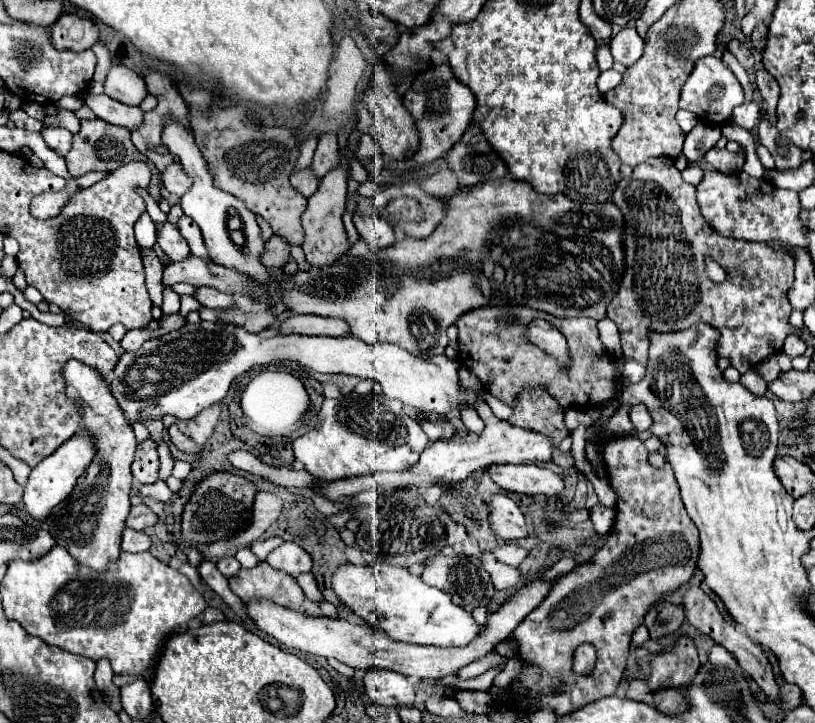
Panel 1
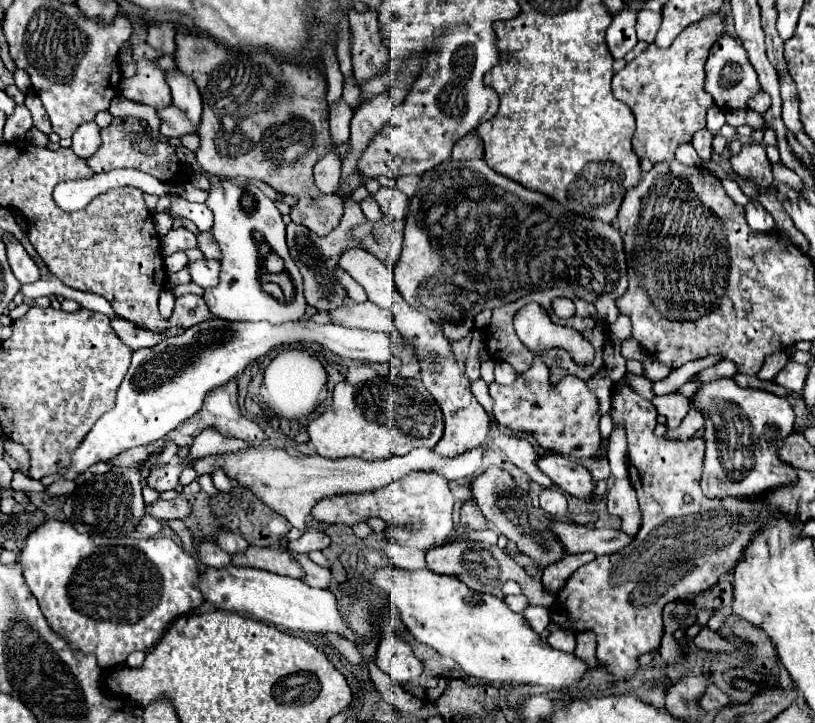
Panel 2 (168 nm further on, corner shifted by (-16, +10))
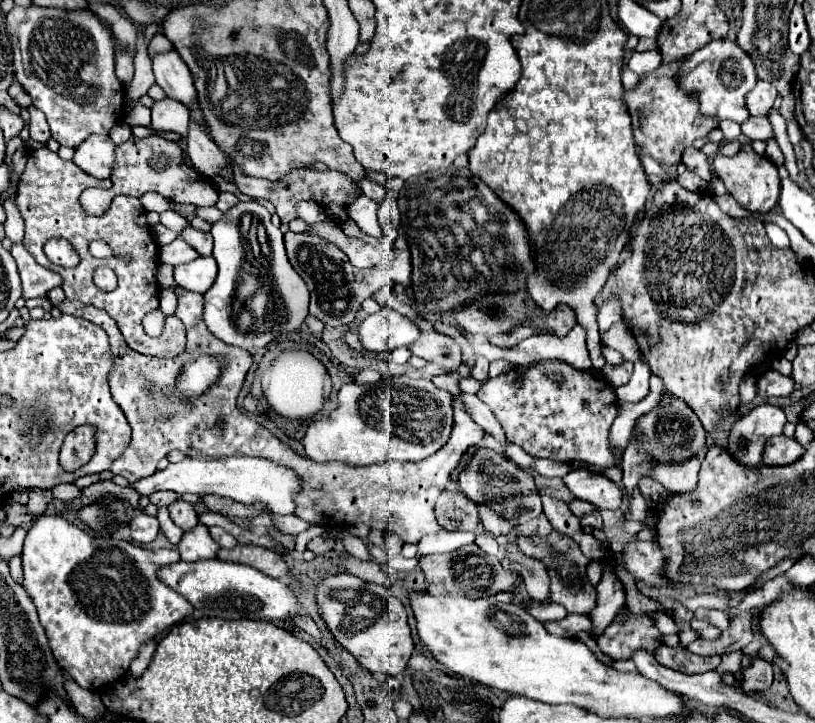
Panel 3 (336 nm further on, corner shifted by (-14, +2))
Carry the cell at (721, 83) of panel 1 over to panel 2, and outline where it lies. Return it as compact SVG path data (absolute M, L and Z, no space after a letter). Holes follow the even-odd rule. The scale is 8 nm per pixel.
M724 33L710 49L710 57L706 61L706 91L714 97L720 109L744 109L748 99L760 91L758 75L748 61L746 49L728 33Z

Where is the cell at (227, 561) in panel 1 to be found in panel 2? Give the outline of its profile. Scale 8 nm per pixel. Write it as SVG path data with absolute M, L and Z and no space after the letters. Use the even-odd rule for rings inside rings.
M220 531L216 543L226 551L226 553L238 553L238 551L246 551L248 549L248 541L238 535L238 533L230 533L230 531Z

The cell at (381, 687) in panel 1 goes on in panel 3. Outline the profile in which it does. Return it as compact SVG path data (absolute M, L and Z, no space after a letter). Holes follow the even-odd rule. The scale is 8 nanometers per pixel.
M348 573L326 577L318 583L318 607L336 641L346 647L364 669L392 677L398 677L408 669L414 641L406 609L384 585L368 583Z

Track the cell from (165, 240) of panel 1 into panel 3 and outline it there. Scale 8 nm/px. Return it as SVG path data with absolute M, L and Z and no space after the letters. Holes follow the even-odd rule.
M176 237L172 243L162 245L160 253L158 253L160 263L168 263L172 267L188 263L188 261L194 261L196 257L198 257L198 253L186 241L182 241L182 237Z

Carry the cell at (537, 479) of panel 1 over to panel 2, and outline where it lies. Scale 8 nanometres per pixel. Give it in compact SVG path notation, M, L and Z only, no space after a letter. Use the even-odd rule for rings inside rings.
M542 455L538 459L538 465L552 479L552 483L564 489L568 495L578 499L588 499L592 495L592 475L578 461L564 455Z

